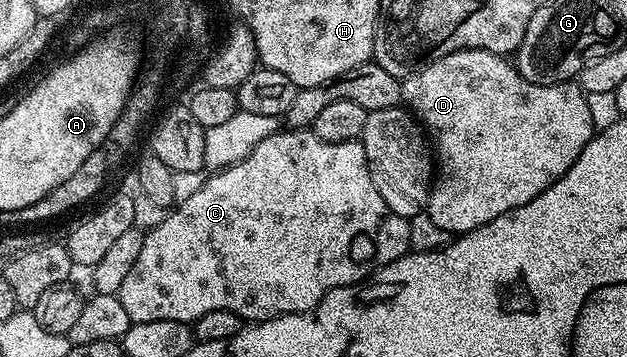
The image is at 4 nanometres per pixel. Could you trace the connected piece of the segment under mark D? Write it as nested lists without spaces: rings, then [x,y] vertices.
[[[457,50],[420,68],[416,73],[409,74],[407,78],[401,79],[402,102],[413,111],[417,121],[428,131],[429,141],[436,147],[436,177],[430,188],[430,203],[426,206],[425,213],[430,215],[438,227],[444,228],[452,236],[472,232],[476,228],[496,220],[496,216],[504,216],[504,212],[512,212],[516,208],[528,204],[528,200],[540,196],[540,192],[544,192],[552,183],[560,180],[560,176],[564,176],[564,172],[568,172],[568,168],[572,168],[572,164],[580,156],[580,152],[584,152],[584,148],[596,133],[592,124],[592,116],[588,116],[586,94],[581,86],[573,81],[547,86],[532,84],[528,80],[524,80],[524,76],[520,76],[511,63],[509,66],[506,62],[509,61],[503,55],[490,54],[486,50]]]

